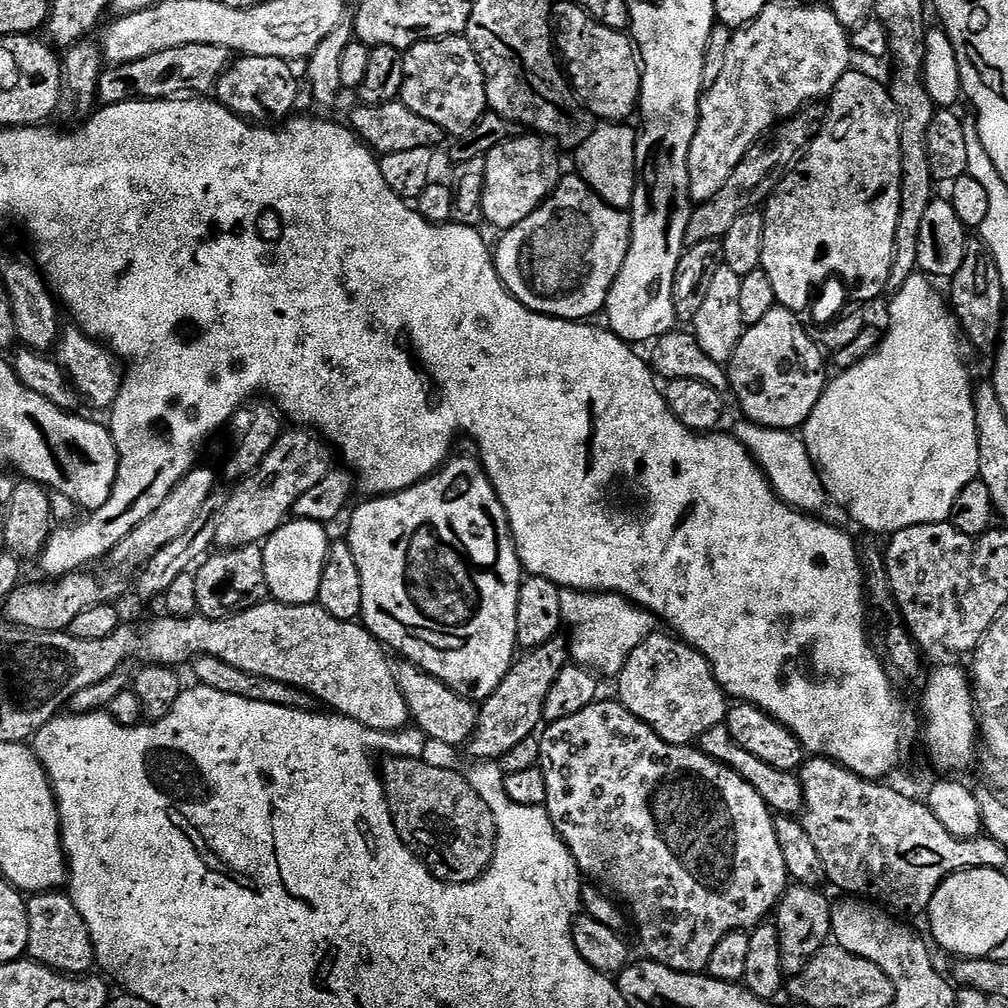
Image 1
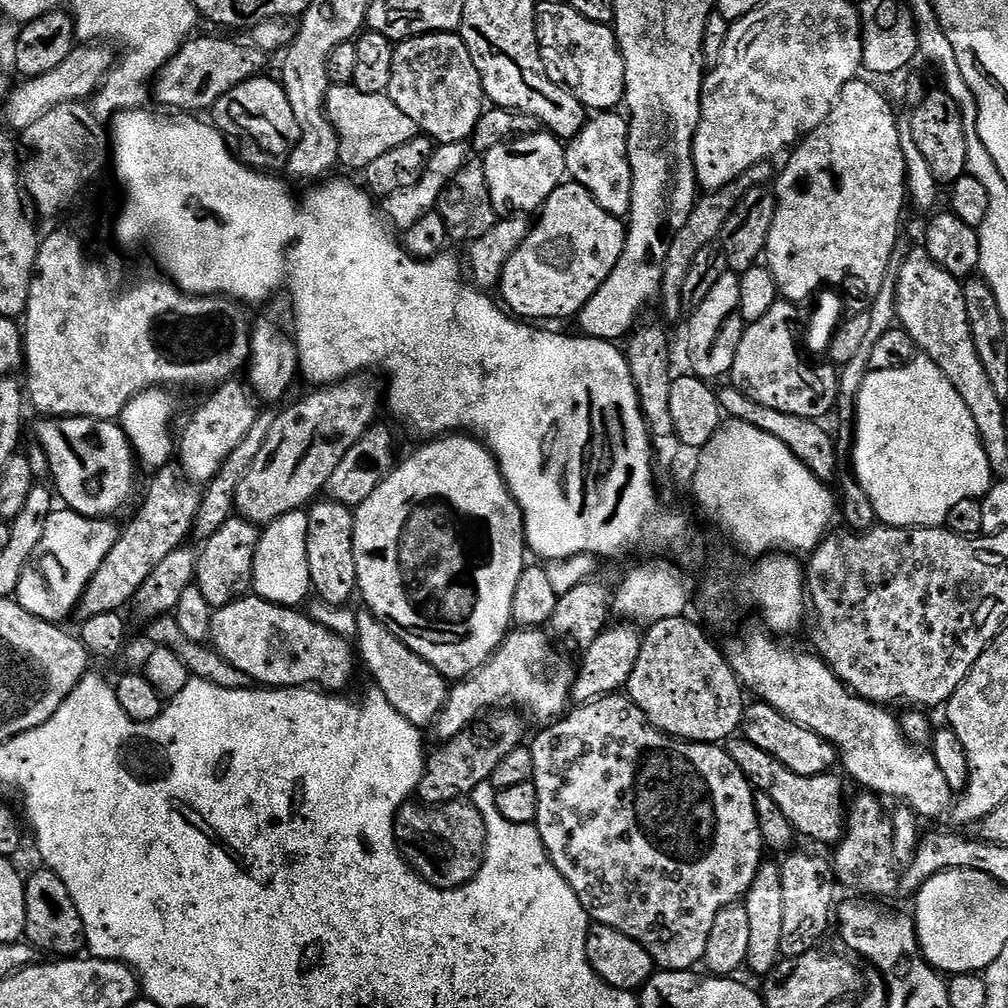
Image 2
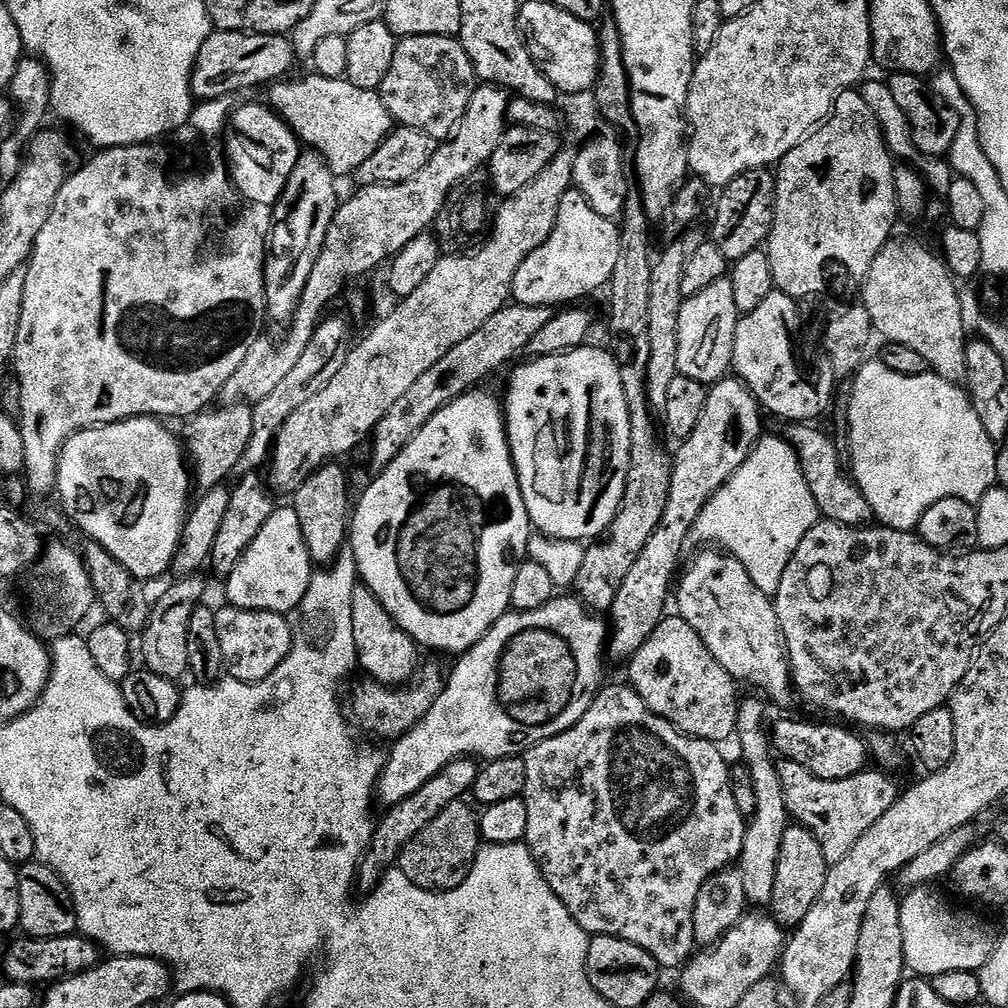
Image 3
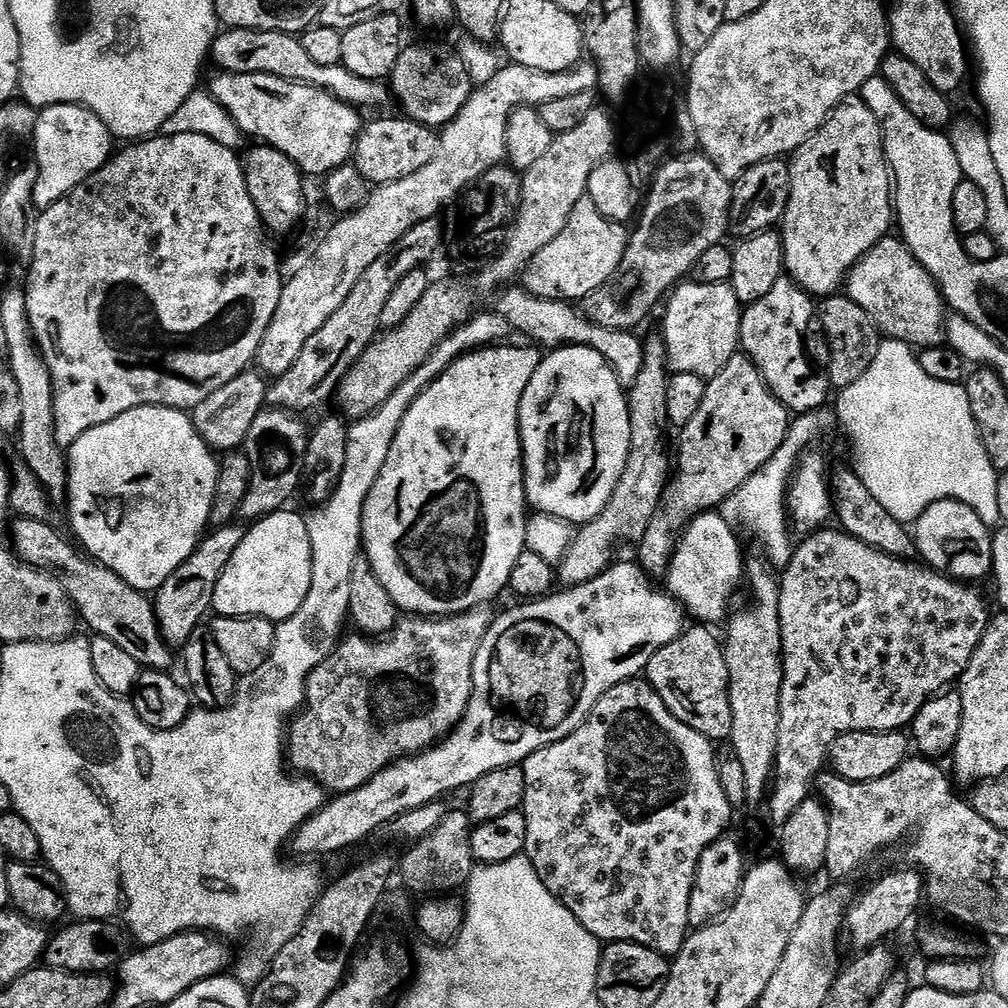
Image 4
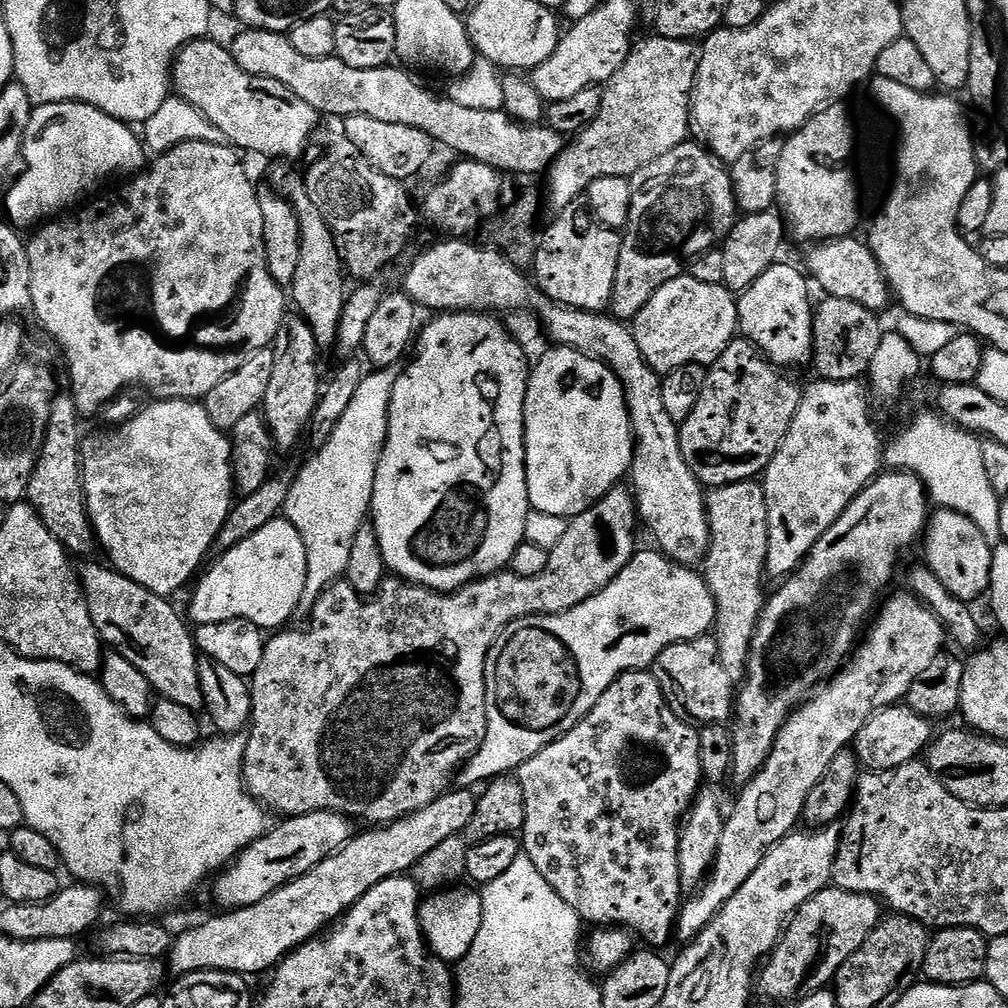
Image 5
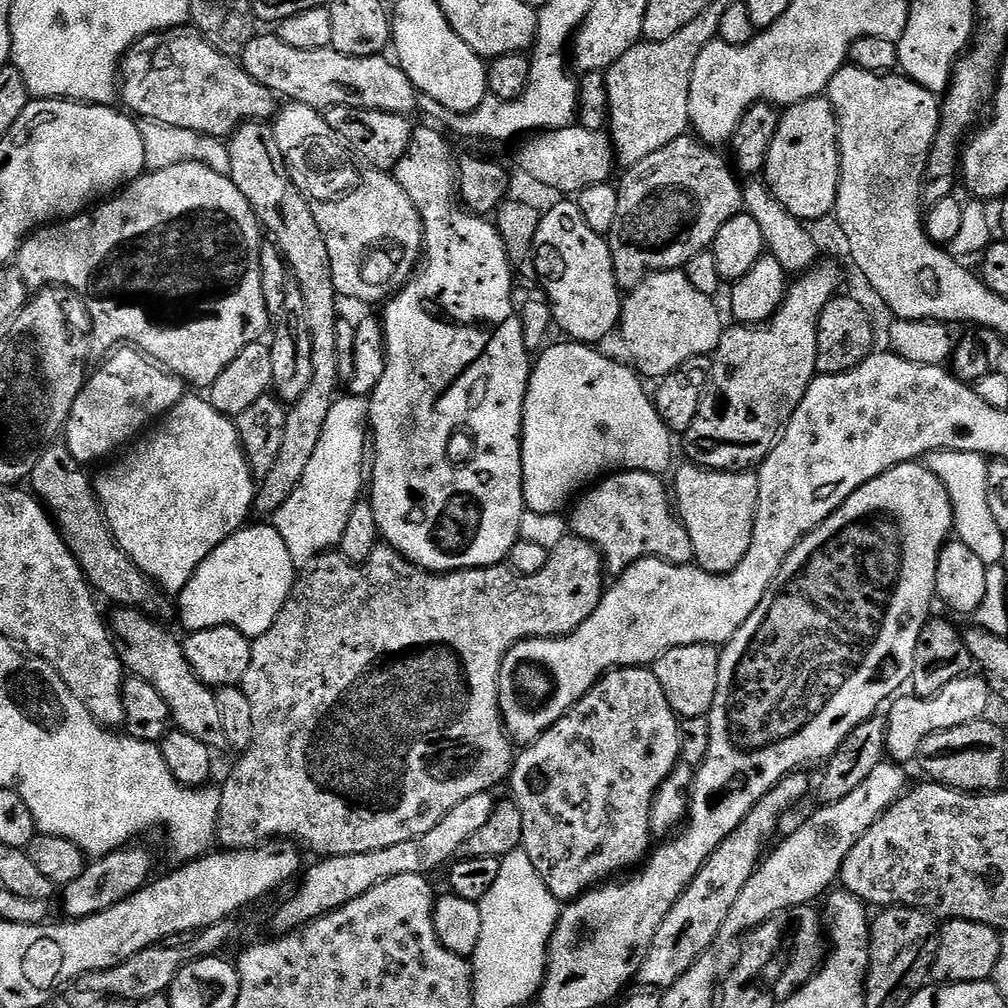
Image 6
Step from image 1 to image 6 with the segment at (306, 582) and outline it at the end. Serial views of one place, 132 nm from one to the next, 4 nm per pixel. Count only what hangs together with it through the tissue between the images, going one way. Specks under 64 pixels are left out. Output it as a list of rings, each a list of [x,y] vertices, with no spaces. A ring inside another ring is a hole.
[[[256,522],[251,526],[245,526],[236,532],[229,540],[222,541],[217,548],[211,552],[206,559],[198,566],[198,570],[194,570],[194,574],[190,578],[190,582],[186,582],[186,586],[178,593],[178,620],[185,624],[188,632],[197,632],[198,630],[206,630],[207,628],[217,628],[218,626],[228,626],[236,628],[242,635],[255,638],[266,634],[266,630],[270,630],[270,626],[274,626],[274,618],[278,618],[278,614],[282,610],[282,606],[286,606],[286,598],[292,592],[292,587],[296,585],[298,579],[298,569],[291,560],[290,552],[286,548],[286,542],[282,540],[282,535],[278,534],[278,530],[268,522]]]

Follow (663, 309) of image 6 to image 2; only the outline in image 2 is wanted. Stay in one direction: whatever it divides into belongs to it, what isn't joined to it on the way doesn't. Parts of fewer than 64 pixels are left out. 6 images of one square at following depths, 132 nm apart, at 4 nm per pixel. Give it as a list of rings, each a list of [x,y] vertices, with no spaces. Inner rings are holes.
[[[729,270],[718,278],[714,290],[702,306],[691,313],[692,321],[688,324],[688,360],[692,363],[691,371],[700,379],[716,382],[719,376],[727,377],[734,366],[734,354],[738,350],[738,342],[745,330],[745,322],[740,316],[740,277]]]

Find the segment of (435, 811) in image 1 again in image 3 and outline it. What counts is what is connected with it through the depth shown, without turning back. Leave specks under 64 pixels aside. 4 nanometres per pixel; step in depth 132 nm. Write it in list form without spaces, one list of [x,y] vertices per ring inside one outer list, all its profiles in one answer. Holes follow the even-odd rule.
[[[457,802],[446,806],[446,810],[442,810],[430,826],[426,826],[426,830],[410,838],[408,845],[400,852],[398,867],[419,888],[428,892],[449,892],[466,882],[480,847],[482,841],[477,809],[471,803]]]

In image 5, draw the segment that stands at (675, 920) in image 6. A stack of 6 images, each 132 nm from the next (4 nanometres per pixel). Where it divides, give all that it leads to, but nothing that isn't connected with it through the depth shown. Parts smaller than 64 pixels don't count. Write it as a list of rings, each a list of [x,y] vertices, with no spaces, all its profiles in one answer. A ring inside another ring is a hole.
[[[901,590],[897,596],[891,596],[879,605],[866,635],[859,641],[858,647],[844,667],[793,712],[791,718],[782,726],[766,762],[760,767],[760,773],[739,789],[740,797],[737,798],[732,812],[730,808],[727,813],[722,839],[718,841],[718,854],[714,858],[707,880],[680,905],[674,936],[677,941],[681,940],[681,945],[691,944],[694,938],[698,938],[698,934],[702,934],[702,930],[706,930],[706,926],[710,926],[710,922],[714,922],[722,906],[726,906],[726,902],[730,902],[730,898],[734,898],[734,894],[742,890],[746,878],[750,878],[750,874],[758,870],[762,858],[766,858],[768,849],[790,835],[801,823],[806,794],[810,794],[810,790],[814,790],[814,786],[822,782],[822,774],[826,774],[826,766],[834,762],[834,754],[838,754],[855,741],[858,730],[866,726],[866,722],[875,712],[901,703],[907,697],[910,686],[914,686],[914,682],[919,680],[922,674],[926,674],[930,662],[934,662],[934,658],[938,658],[945,651],[944,623],[907,591]]]

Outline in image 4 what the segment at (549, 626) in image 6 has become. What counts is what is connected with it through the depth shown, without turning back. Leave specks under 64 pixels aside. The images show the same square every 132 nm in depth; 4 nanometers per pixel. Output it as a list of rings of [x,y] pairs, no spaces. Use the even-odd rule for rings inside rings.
[[[659,335],[645,339],[643,345],[642,370],[638,378],[630,381],[626,392],[632,431],[626,470],[622,470],[622,478],[618,478],[618,486],[604,512],[577,531],[570,550],[560,559],[558,580],[564,588],[582,586],[598,578],[598,574],[612,567],[617,559],[619,544],[635,545],[643,538],[670,483],[670,456],[668,460],[668,444],[664,441],[664,428],[669,427],[666,414],[666,386],[670,375],[668,351]],[[487,607],[476,608],[472,612],[463,612],[457,616],[449,616],[447,618],[404,618],[397,623],[394,631],[380,644],[377,648],[372,648],[373,641],[363,634],[345,635],[340,643],[330,654],[330,658],[326,658],[323,662],[313,670],[308,679],[308,695],[306,697],[306,707],[295,717],[294,724],[296,729],[291,729],[290,743],[287,745],[286,760],[289,765],[292,764],[297,773],[307,774],[311,779],[315,780],[321,788],[332,794],[343,794],[345,792],[353,792],[362,786],[366,786],[366,782],[370,782],[370,778],[374,778],[376,774],[382,770],[386,770],[391,764],[395,764],[397,760],[411,758],[437,744],[459,724],[460,719],[466,714],[468,703],[472,697],[472,667],[474,666],[474,658],[478,646],[482,642],[482,638],[486,638],[488,627],[492,625],[494,619],[493,613],[488,613]]]

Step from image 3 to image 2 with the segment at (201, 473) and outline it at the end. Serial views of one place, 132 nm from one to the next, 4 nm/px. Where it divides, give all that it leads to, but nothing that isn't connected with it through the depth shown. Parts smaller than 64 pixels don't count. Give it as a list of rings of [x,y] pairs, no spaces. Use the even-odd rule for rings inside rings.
[[[165,466],[155,473],[152,485],[136,512],[136,517],[120,534],[120,541],[106,554],[98,566],[94,578],[80,596],[78,616],[81,621],[95,618],[97,614],[120,612],[135,601],[142,582],[154,571],[154,566],[174,554],[192,535],[192,523],[196,520],[202,495],[197,485],[182,475],[179,467]]]

